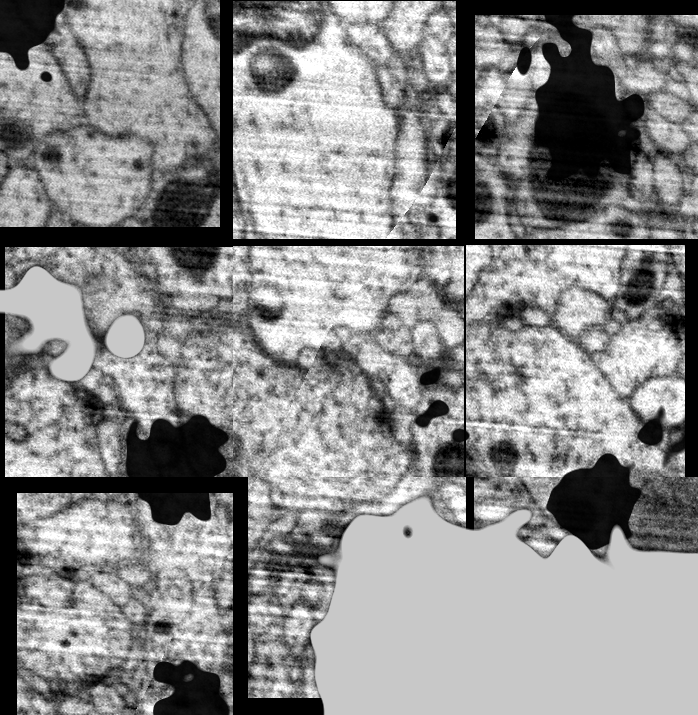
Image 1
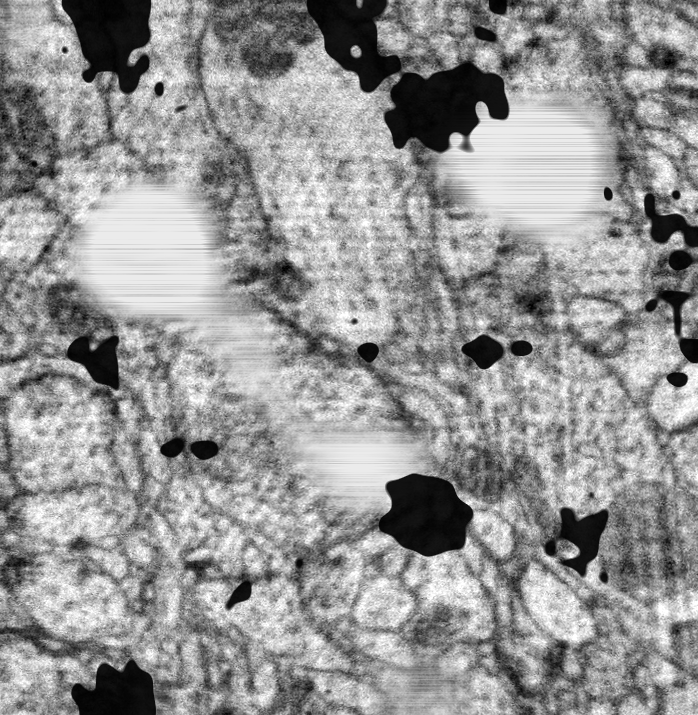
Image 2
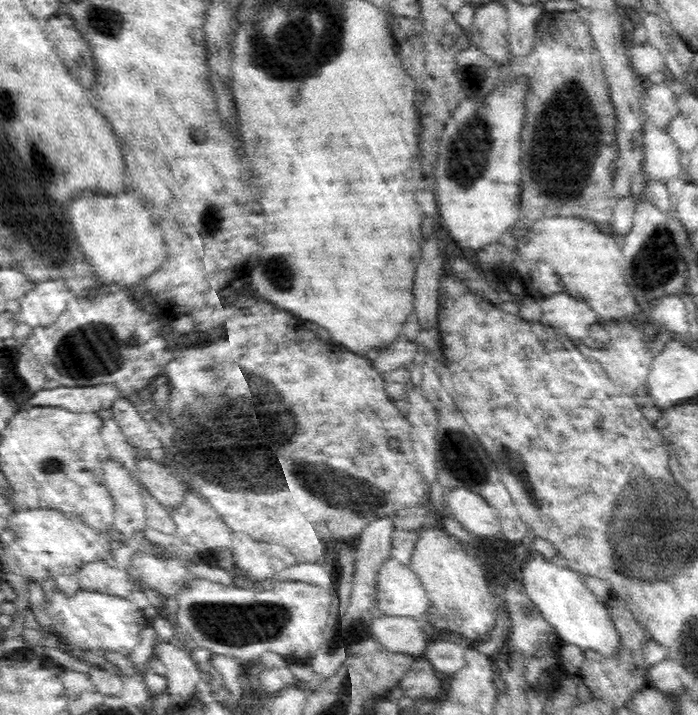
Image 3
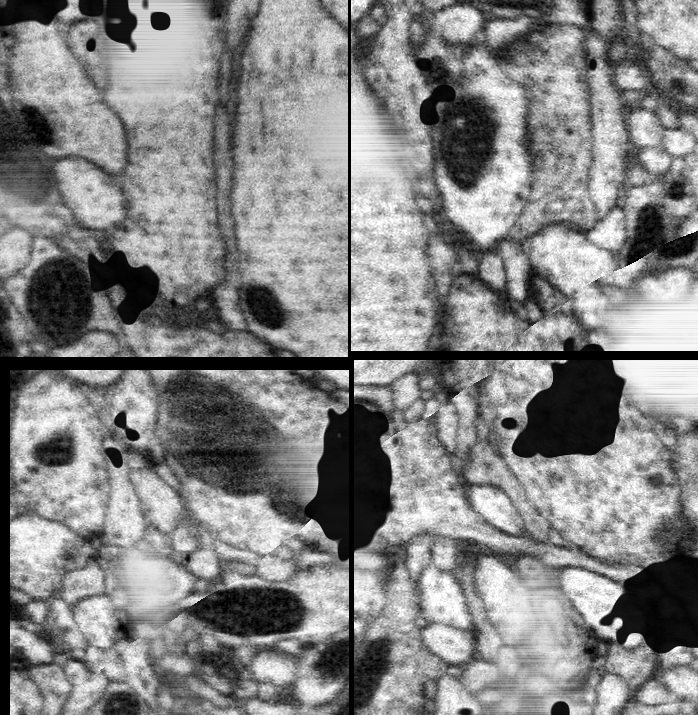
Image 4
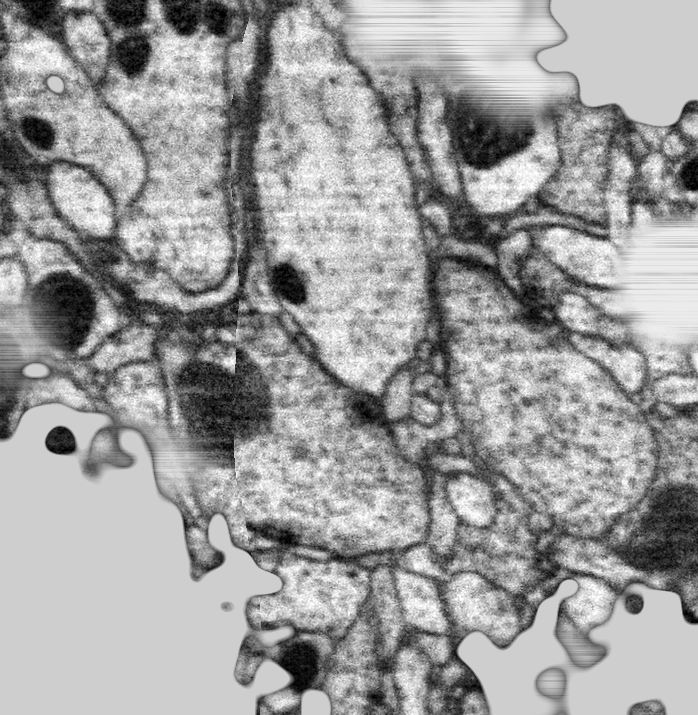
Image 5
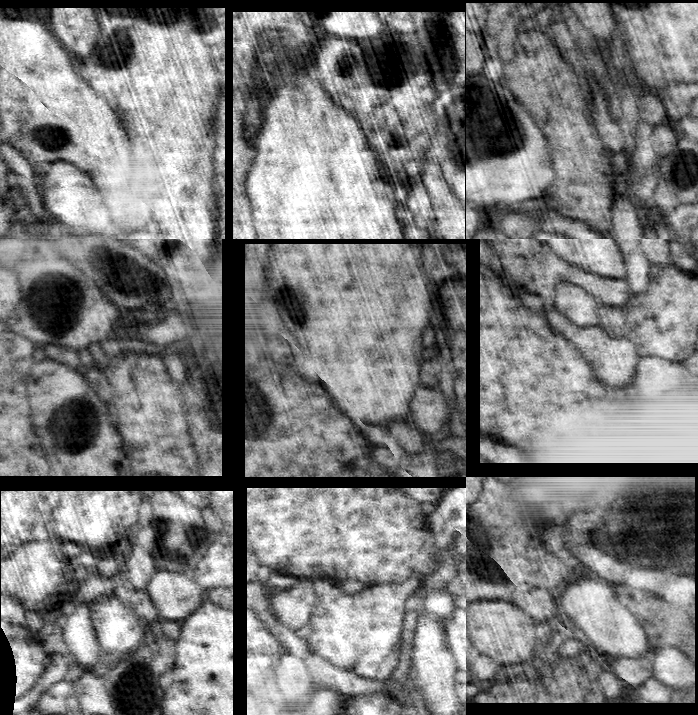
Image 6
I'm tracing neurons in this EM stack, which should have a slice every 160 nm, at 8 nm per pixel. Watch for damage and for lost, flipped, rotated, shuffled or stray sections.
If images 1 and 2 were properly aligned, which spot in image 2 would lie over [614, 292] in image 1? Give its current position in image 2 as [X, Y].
[629, 287]

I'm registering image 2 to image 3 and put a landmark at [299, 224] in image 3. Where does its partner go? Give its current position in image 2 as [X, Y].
[300, 233]

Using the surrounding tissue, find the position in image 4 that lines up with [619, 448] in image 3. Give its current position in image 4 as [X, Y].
[640, 473]

